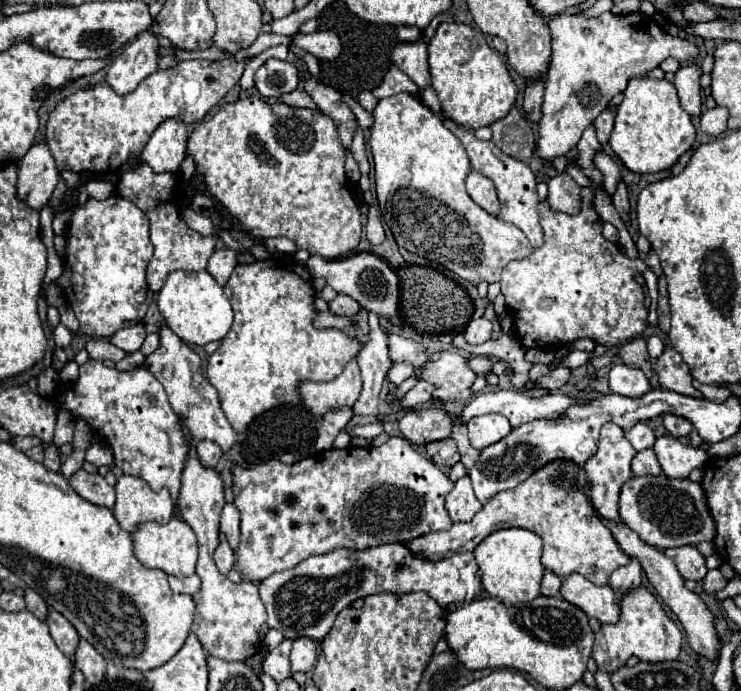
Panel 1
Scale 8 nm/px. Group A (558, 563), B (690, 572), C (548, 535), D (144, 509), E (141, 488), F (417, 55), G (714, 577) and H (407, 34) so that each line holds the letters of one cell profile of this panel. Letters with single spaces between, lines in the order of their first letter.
A C
B
D E
F
G
H

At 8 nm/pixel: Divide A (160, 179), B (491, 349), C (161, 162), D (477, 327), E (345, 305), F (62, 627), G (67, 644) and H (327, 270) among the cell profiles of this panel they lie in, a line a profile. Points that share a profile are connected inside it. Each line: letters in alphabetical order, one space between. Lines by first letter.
A
B
C
D
E
F G
H

